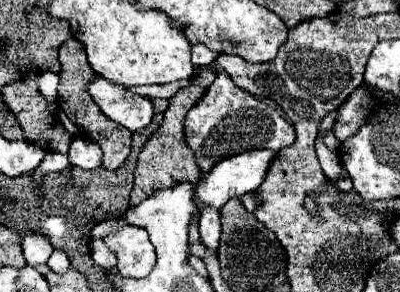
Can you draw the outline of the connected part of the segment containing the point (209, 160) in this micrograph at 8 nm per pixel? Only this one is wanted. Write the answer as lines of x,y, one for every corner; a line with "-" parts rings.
217,71
207,93
185,115
185,139
195,153
201,175
215,163
247,149
285,149
295,143
295,129
269,105
263,105
249,91
241,91
225,71

